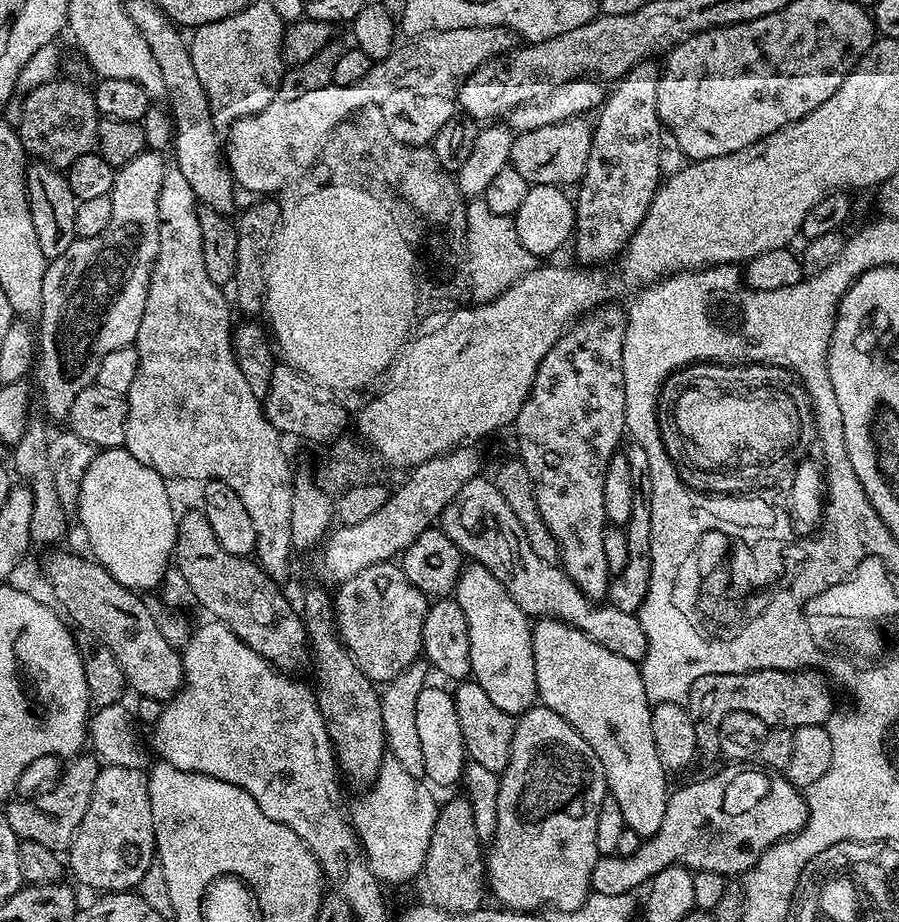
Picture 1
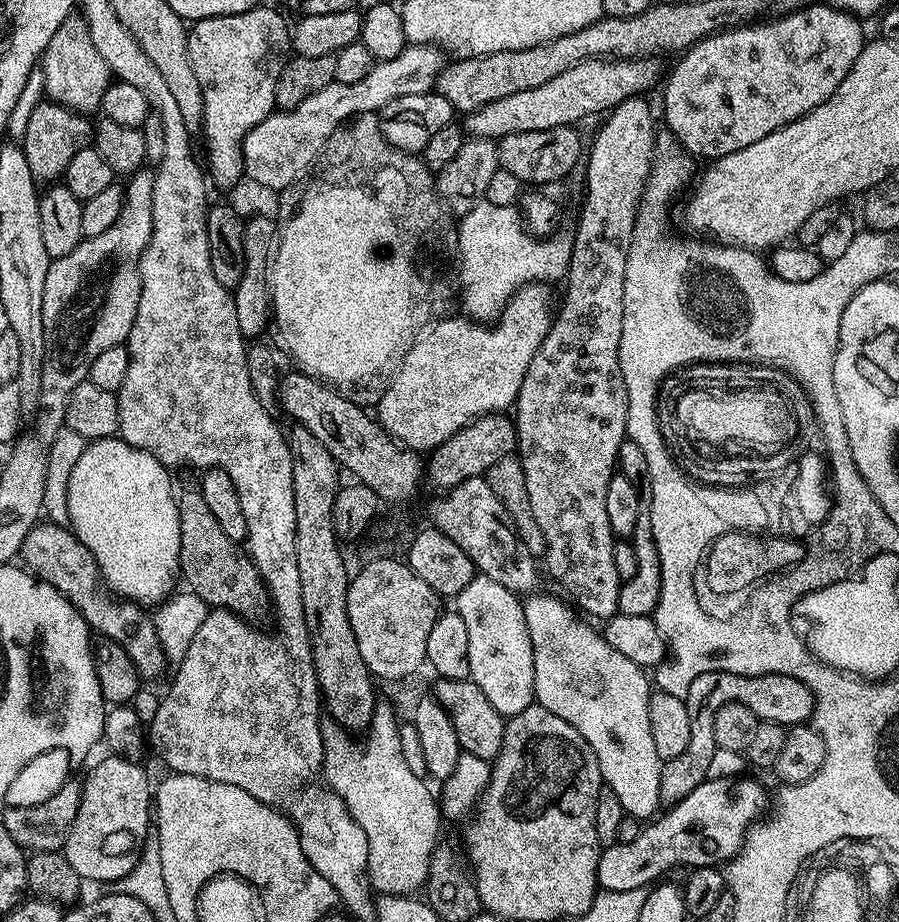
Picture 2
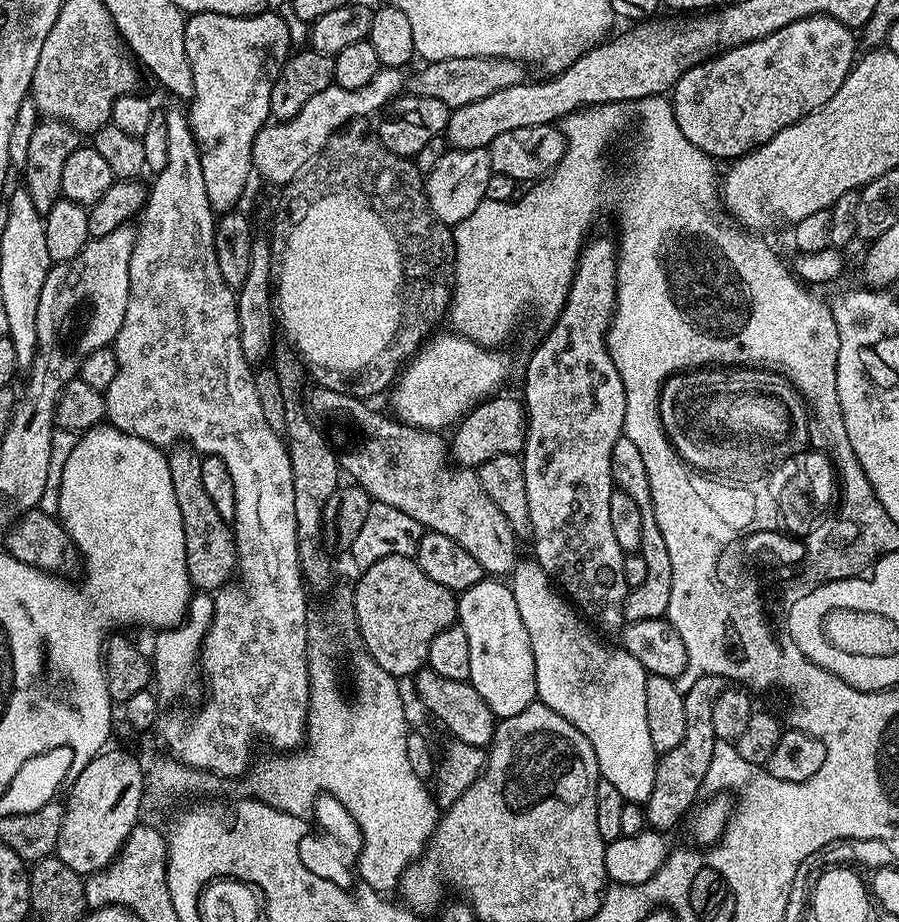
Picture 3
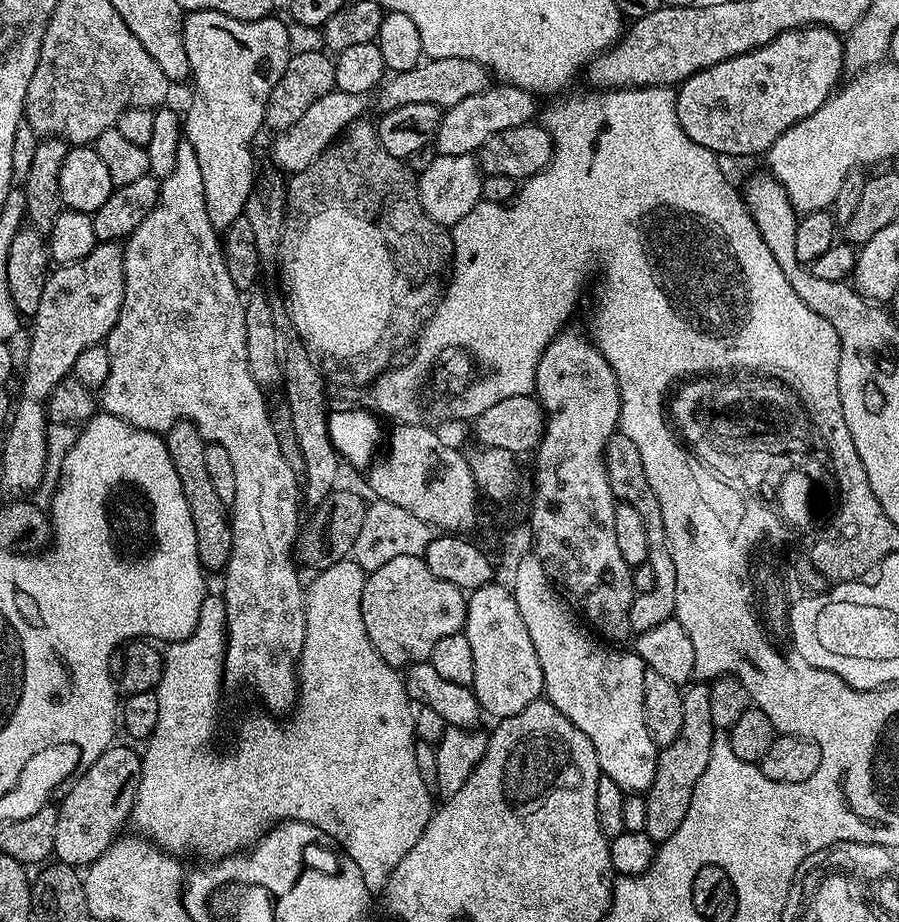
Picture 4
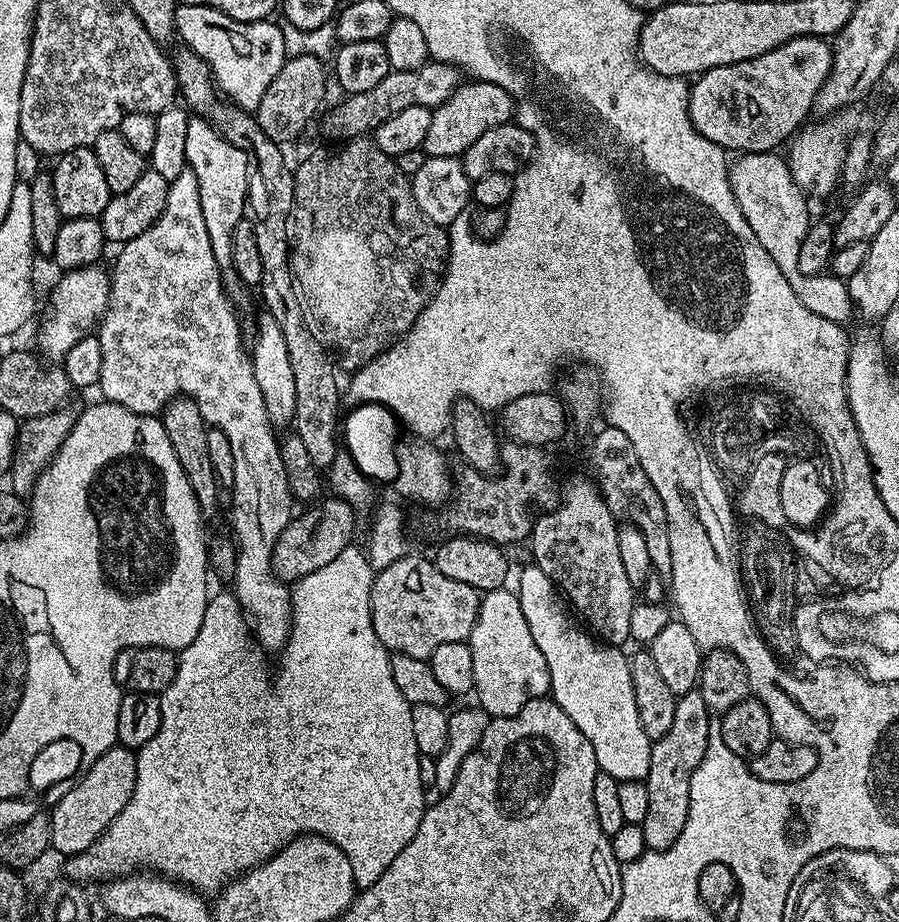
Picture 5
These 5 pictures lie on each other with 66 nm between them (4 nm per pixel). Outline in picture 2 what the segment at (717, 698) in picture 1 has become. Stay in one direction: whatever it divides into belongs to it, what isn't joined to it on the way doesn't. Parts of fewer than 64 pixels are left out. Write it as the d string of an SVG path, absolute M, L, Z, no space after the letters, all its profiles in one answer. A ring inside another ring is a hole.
M707 672L706 674L698 674L698 678L694 678L694 682L690 682L688 687L688 695L686 703L688 713L690 714L690 746L674 760L665 760L660 766L660 798L665 805L671 806L677 804L679 800L684 798L686 794L690 794L705 780L709 779L712 768L712 759L718 755L716 739L714 738L714 703L712 704L712 695L719 688L740 688L745 684L748 688L760 688L760 708L758 707L758 715L761 721L769 724L783 724L785 726L795 726L803 724L813 719L816 711L816 695L812 692L811 687L807 683L803 684L800 676L783 676L777 672L767 672L765 676L735 676L732 672Z

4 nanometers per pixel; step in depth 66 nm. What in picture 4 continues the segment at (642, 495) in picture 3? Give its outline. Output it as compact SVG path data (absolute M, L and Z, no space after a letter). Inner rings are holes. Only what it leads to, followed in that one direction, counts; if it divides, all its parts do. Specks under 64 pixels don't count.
M623 434L610 437L604 451L604 465L608 471L608 481L612 487L613 496L617 501L634 506L634 510L642 514L642 522L646 522L646 538L650 542L648 563L654 572L654 582L650 590L633 595L632 605L628 611L628 627L633 633L639 634L673 619L676 615L674 558L670 554L658 498L646 478L646 470L642 470L642 454L638 454L638 446L634 446L634 442L630 442L630 438Z

